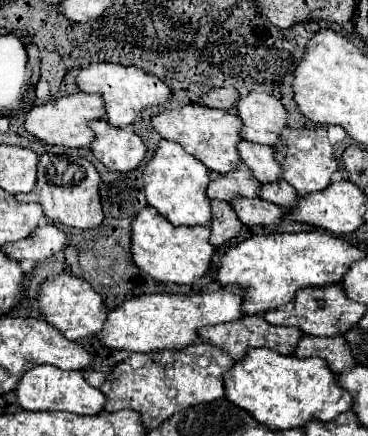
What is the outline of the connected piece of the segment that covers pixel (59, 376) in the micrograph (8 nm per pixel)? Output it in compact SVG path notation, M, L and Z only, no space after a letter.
M38 365L24 373L16 387L18 403L28 411L68 411L76 415L98 415L104 411L106 395L100 389L90 387L82 371L64 371L54 365Z

